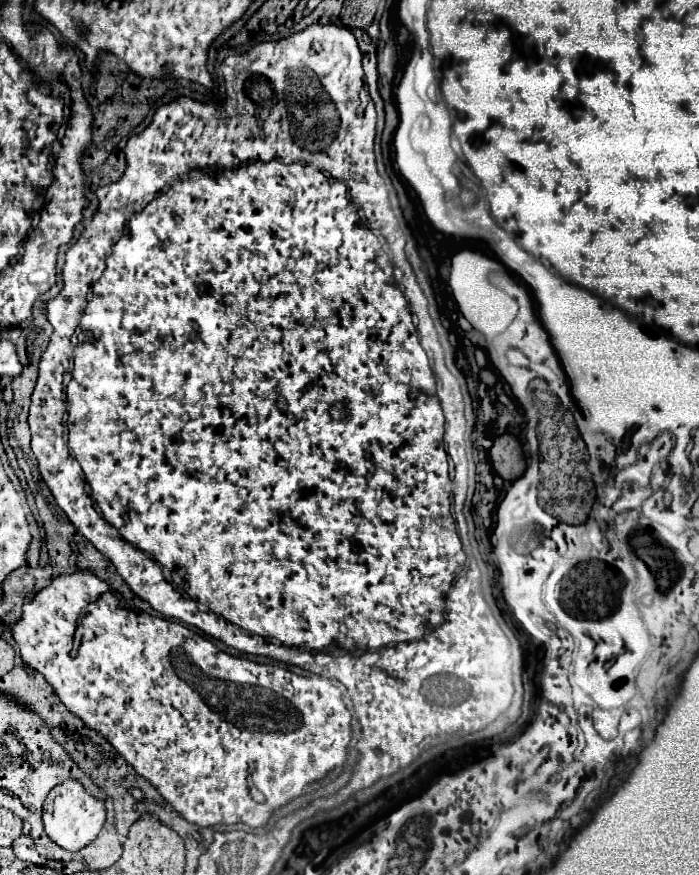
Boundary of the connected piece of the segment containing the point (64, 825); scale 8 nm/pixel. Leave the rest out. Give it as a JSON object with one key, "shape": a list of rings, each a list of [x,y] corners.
{"shape":[[[66,779],[64,783],[56,785],[44,801],[44,829],[56,845],[68,851],[80,851],[90,841],[94,841],[96,835],[102,831],[104,823],[106,823],[104,803],[90,795],[84,789],[84,785],[76,779]]]}

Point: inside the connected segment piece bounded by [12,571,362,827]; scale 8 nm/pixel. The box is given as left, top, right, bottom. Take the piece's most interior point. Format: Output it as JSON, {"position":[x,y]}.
{"position":[176,708]}

